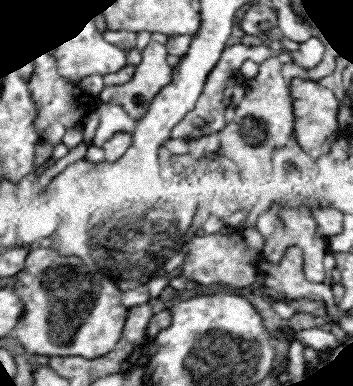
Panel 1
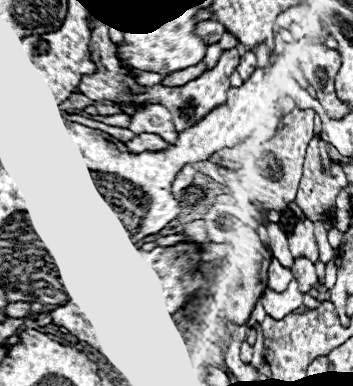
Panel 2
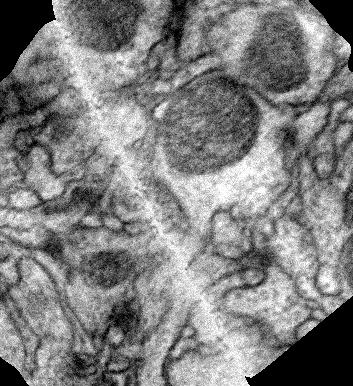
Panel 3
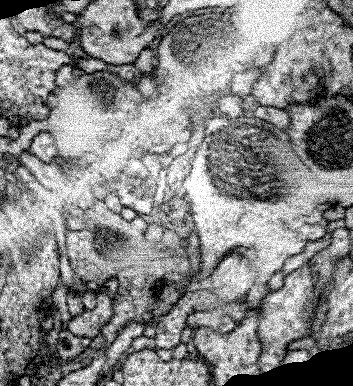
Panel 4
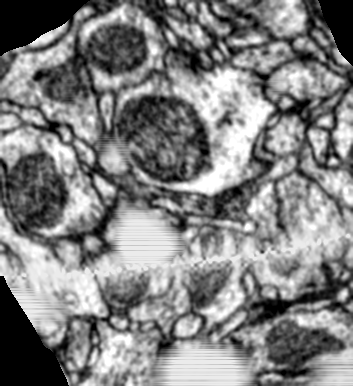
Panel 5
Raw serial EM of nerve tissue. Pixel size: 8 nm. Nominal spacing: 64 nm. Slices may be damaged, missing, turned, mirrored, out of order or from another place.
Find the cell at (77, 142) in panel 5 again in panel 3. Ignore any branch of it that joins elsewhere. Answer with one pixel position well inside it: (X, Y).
(169, 63)

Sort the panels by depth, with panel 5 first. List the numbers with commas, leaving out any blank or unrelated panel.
5, 4, 3, 1, 2

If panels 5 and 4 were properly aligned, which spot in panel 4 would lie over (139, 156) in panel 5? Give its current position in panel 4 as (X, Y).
(239, 133)

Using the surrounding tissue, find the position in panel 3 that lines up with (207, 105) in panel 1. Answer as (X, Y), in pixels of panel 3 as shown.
(151, 289)

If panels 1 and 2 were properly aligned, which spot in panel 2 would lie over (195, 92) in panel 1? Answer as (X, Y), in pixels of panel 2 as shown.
(237, 130)

